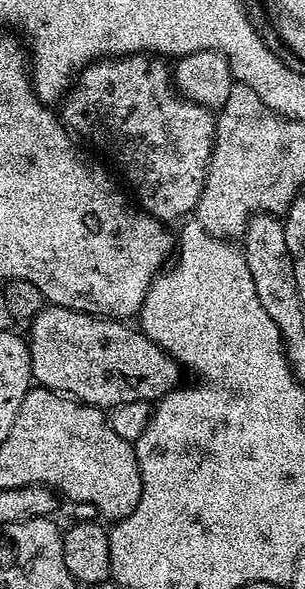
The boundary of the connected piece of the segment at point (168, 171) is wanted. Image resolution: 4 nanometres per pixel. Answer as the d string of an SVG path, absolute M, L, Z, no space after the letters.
M143 53L96 59L78 72L61 100L61 107L60 118L66 124L66 130L83 144L91 143L103 155L103 160L114 162L113 170L126 178L125 186L132 195L134 190L133 198L141 210L157 219L171 221L185 220L185 215L197 208L206 184L210 154L214 152L216 115L211 108L196 105L175 92L172 67L165 58Z

